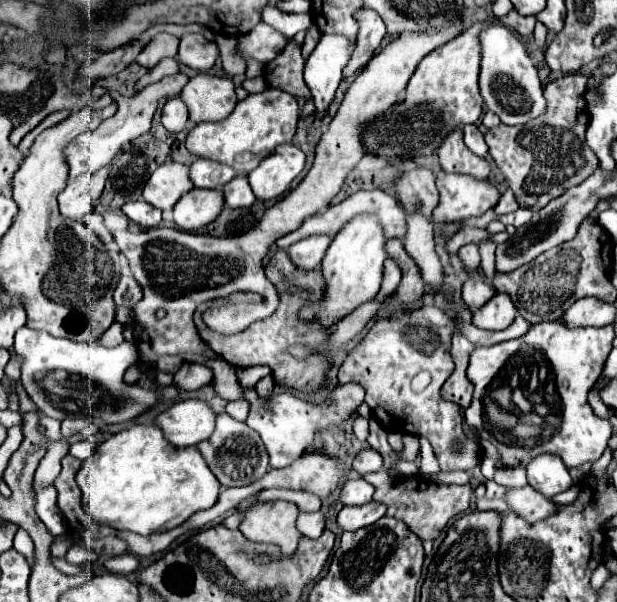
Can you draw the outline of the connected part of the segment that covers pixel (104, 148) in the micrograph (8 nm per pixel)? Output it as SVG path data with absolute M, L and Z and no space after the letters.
M181 72L173 76L167 76L157 82L146 86L141 92L135 94L133 98L125 98L119 96L115 92L111 92L111 96L117 100L119 108L117 114L111 116L109 120L105 120L95 132L85 132L81 136L77 136L71 144L65 146L65 160L69 166L69 178L77 178L85 172L97 172L99 168L107 166L111 162L111 158L131 140L135 140L137 136L149 132L151 128L152 118L157 109L157 104L162 98L170 99L180 94L183 87L188 83L189 77Z

